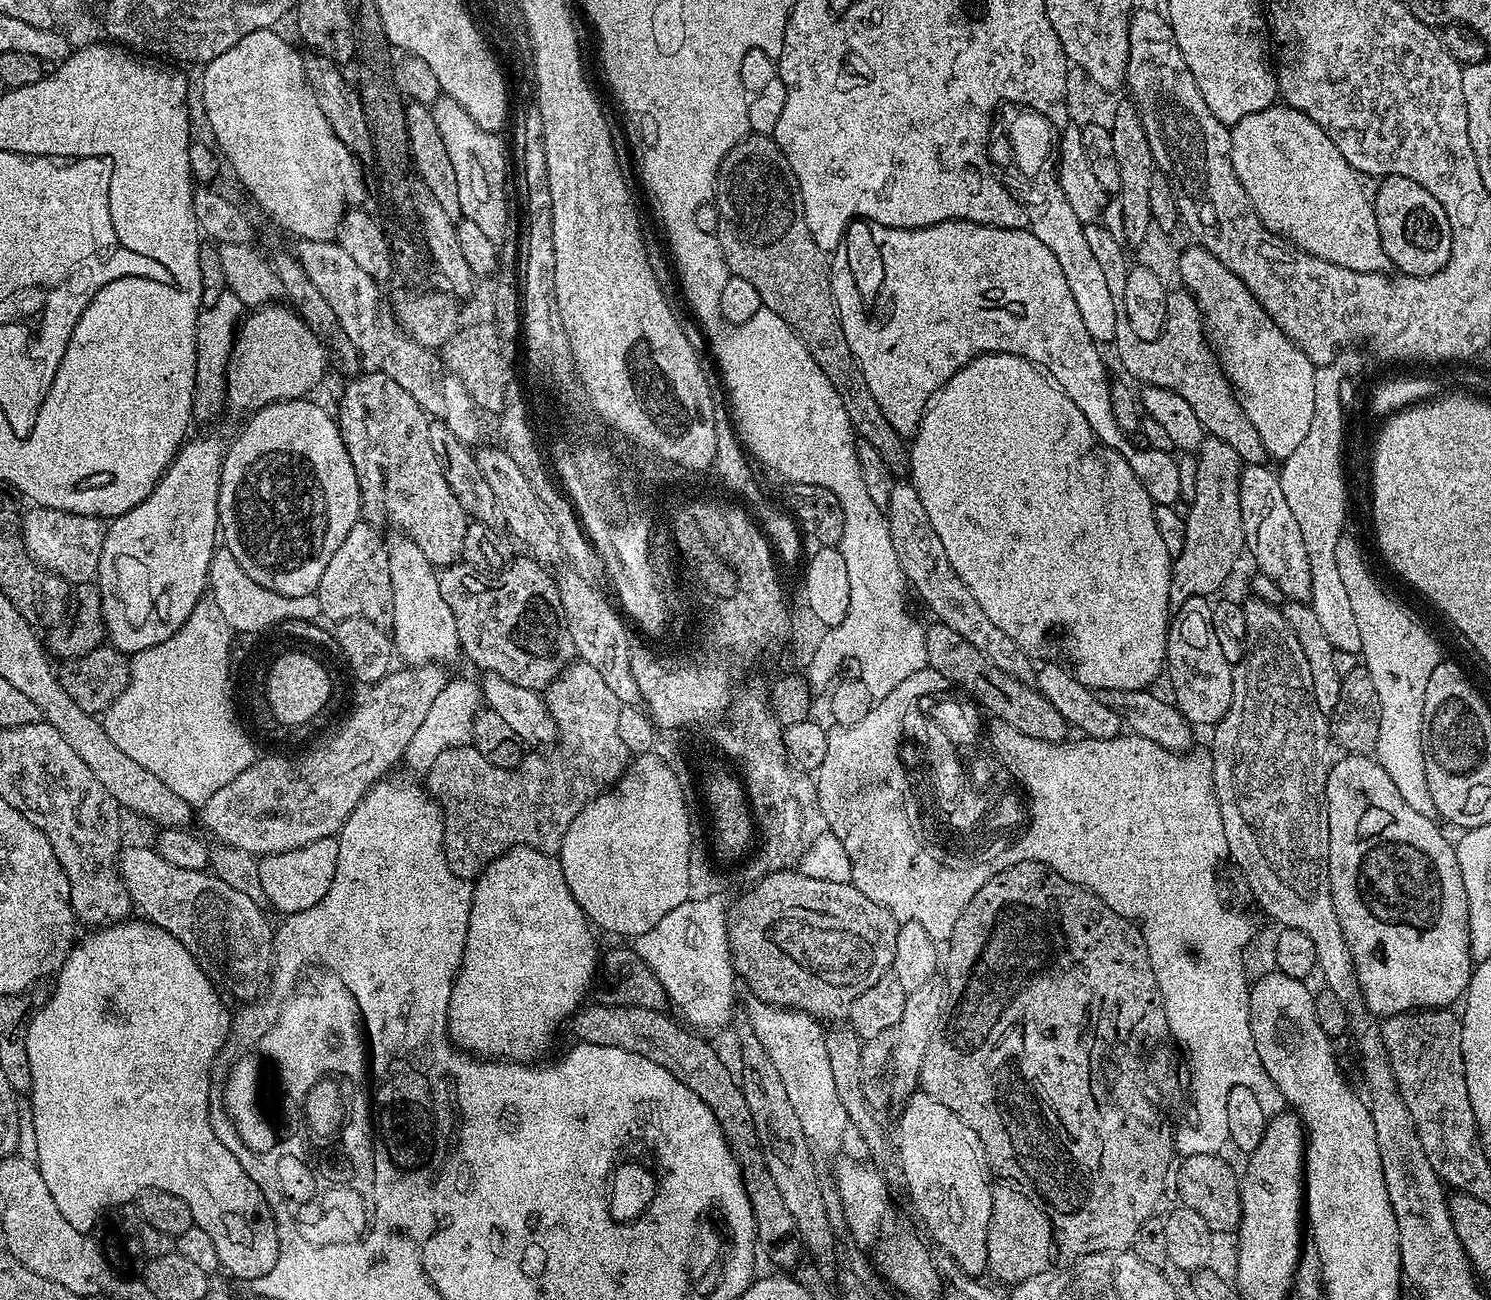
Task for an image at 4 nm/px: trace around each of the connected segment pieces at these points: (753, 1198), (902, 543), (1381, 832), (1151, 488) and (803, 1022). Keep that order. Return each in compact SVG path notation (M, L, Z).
M595 1002L585 1003L576 1009L574 1015L570 1017L572 1032L576 1035L577 1041L593 1044L594 1046L614 1046L618 1050L630 1050L634 1054L642 1054L642 1058L650 1058L650 1062L658 1062L674 1078L678 1078L687 1084L689 1090L698 1094L706 1106L714 1114L714 1118L724 1129L724 1135L728 1138L728 1145L732 1148L732 1153L736 1155L736 1161L740 1163L740 1176L744 1180L744 1189L750 1198L750 1210L754 1214L756 1223L756 1243L761 1253L768 1252L768 1260L772 1264L777 1264L777 1269L792 1270L802 1257L802 1245L800 1237L796 1234L794 1217L790 1215L790 1210L786 1207L786 1202L779 1192L778 1186L774 1186L774 1178L770 1178L770 1170L766 1170L766 1162L763 1154L756 1142L756 1131L754 1122L750 1118L750 1106L746 1106L744 1092L740 1089L737 1077L730 1069L724 1065L722 1057L716 1053L716 1048L712 1044L707 1044L703 1040L703 1035L689 1030L683 1023L671 1020L667 1016L667 1011L658 1008L643 1008L642 1006L610 1006L609 1004L597 1004Z
M911 482L893 483L890 490L890 502L886 509L890 542L894 542L894 554L898 554L898 566L902 566L905 581L920 595L920 600L933 612L939 623L950 626L950 630L962 634L978 654L982 654L998 670L1006 670L1014 678L1025 682L1034 676L1033 657L1023 652L1010 638L1010 634L1002 634L990 617L978 606L974 594L966 590L966 582L954 574L954 566L950 566L950 558L946 558L946 550L934 534L934 526L930 526L930 518L926 518L926 509L922 506L922 498L918 498L918 490Z
M1344 754L1337 764L1333 763L1328 769L1328 777L1326 778L1326 794L1324 802L1328 806L1328 829L1330 830L1330 846L1328 847L1328 881L1330 882L1330 890L1334 898L1334 910L1338 914L1338 922L1342 926L1342 934L1346 938L1346 946L1352 955L1352 965L1356 971L1356 978L1360 993L1364 999L1364 1006L1377 1018L1387 1018L1396 1016L1400 1012L1410 1012L1413 1010L1423 1010L1425 1008L1448 1008L1452 1003L1459 1001L1461 997L1468 991L1468 983L1472 977L1474 961L1472 959L1472 951L1470 950L1470 914L1468 913L1468 899L1466 898L1466 886L1462 882L1462 870L1458 866L1458 858L1453 841L1444 837L1444 832L1439 828L1441 825L1436 820L1426 818L1422 814L1417 814L1410 806L1406 806L1406 801L1402 798L1402 794L1398 794L1398 790L1394 787L1394 781L1391 780L1390 774L1386 774L1386 770L1382 770L1382 766L1368 754Z
M947 220L925 228L887 228L881 224L860 222L855 225L855 228L856 236L862 243L868 244L872 240L877 254L880 255L880 268L884 271L884 277L880 280L880 293L876 296L876 305L872 308L872 317L868 317L864 313L862 305L848 304L852 300L852 288L848 285L852 280L852 264L848 261L847 247L837 248L830 260L832 278L836 283L834 288L836 313L840 315L842 334L846 334L846 346L850 346L850 354L854 354L854 358L858 362L858 370L862 370L862 378L866 378L866 386L870 386L870 394L874 394L874 402L878 402L878 407L882 409L882 415L886 417L886 422L890 422L890 426L894 426L894 430L899 436L912 438L915 435L920 419L927 410L932 396L946 382L949 382L950 378L953 378L960 368L966 367L969 362L986 352L1009 352L1022 357L1023 360L1029 360L1030 363L1039 366L1047 373L1052 383L1063 390L1066 398L1070 398L1070 402L1074 402L1074 406L1078 406L1078 410L1082 410L1086 422L1090 422L1090 430L1096 435L1097 441L1105 447L1114 449L1118 454L1122 454L1122 458L1126 458L1130 470L1134 470L1134 478L1138 478L1138 482L1142 482L1142 490L1146 490L1146 494L1150 494L1153 504L1175 505L1177 503L1176 499L1182 496L1184 490L1178 476L1176 456L1171 452L1154 450L1147 446L1135 448L1131 444L1130 436L1116 426L1114 414L1111 413L1112 385L1110 377L1108 378L1108 372L1104 369L1103 362L1100 361L1101 349L1092 341L1090 334L1086 334L1086 326L1082 326L1082 317L1078 311L1078 306L1074 303L1073 296L1070 294L1070 285L1066 282L1066 274L1062 274L1062 266L1058 266L1058 258L1054 258L1054 254L1050 254L1048 247L1044 243L1038 242L1038 238L1034 238L1032 232L1028 231L1027 228L994 228L991 224L975 224L969 220Z
M753 996L747 999L746 1015L751 1028L781 1076L790 1106L806 1134L817 1172L822 1176L831 1175L850 1125L846 1108L839 1101L838 1090L835 1089L830 1058L827 1057L825 1031L815 1017L804 1012L768 1004Z

